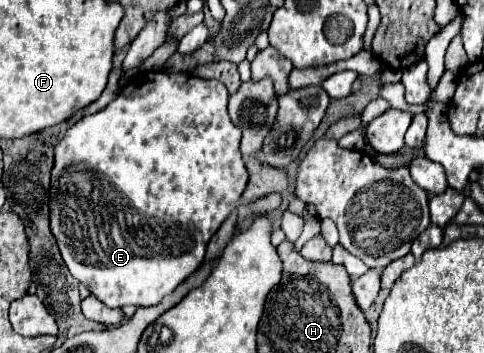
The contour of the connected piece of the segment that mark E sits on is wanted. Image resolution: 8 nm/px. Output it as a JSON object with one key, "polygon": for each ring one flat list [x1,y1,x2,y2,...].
{"polygon":[[151,71,141,73,137,79,129,81,121,93,99,113,79,119,67,129,63,139,55,145,55,163,51,171,51,189,49,189,49,225,55,241,59,245,61,257,69,273,83,283,91,295,95,295,107,307,147,307,157,305,165,295,169,295,179,283,183,283,191,273,195,273,205,257,205,247,229,213,237,207,237,201,247,185,249,173,241,159,239,141,241,131,231,123,227,115,227,87,217,79,201,79,193,73,165,73]]}

